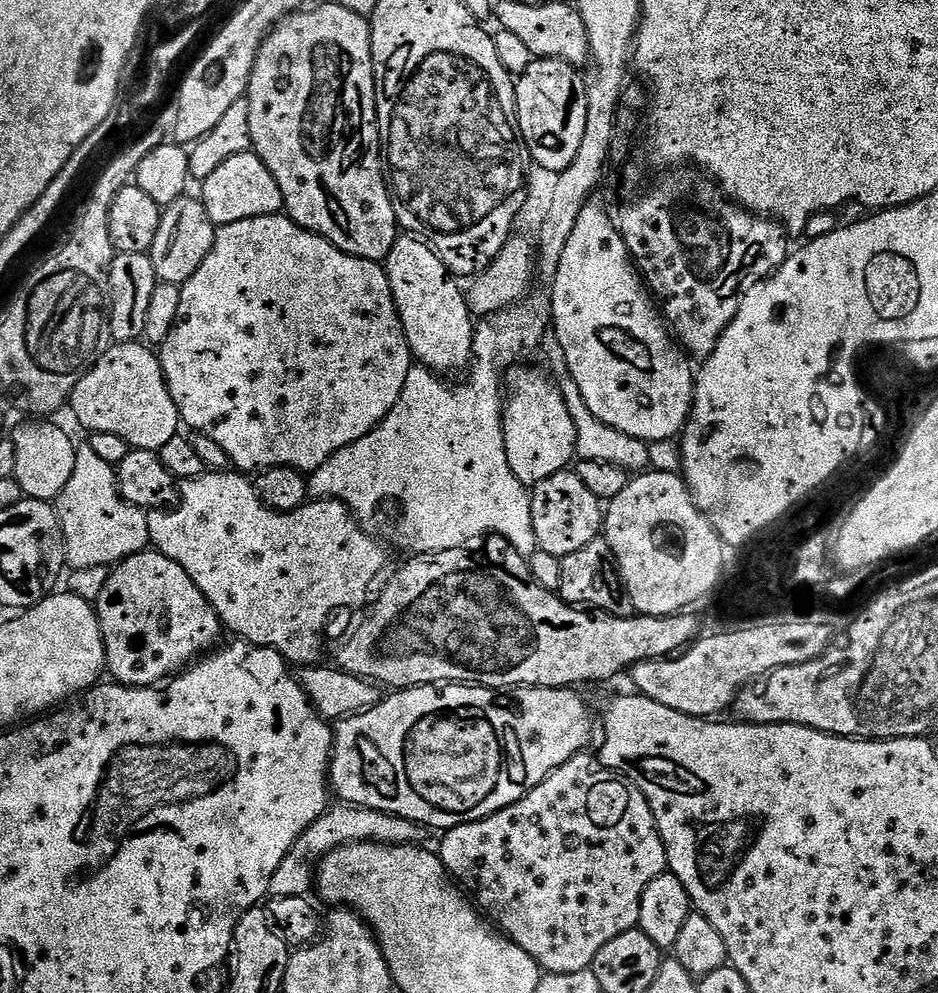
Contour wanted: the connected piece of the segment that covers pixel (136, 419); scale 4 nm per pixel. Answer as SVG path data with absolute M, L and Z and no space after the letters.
M116 342L111 346L113 348L105 347L97 355L96 363L72 391L70 409L72 408L73 414L76 415L77 422L92 432L105 432L108 436L117 436L118 439L125 440L132 448L159 453L160 448L166 446L170 438L177 436L182 428L180 412L168 389L160 357L144 342L131 344Z

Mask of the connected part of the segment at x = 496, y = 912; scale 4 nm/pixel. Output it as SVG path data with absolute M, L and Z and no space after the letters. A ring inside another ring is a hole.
M588 754L554 770L517 804L485 820L449 828L443 836L438 855L448 875L467 889L503 935L526 950L547 973L587 971L606 943L639 925L642 894L668 867L648 799L631 780L603 767L599 759L591 760Z

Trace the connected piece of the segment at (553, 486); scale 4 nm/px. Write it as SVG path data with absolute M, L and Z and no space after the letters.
M565 470L538 482L530 492L530 514L534 522L537 549L558 557L574 554L582 546L590 546L604 527L605 505L583 484L574 470Z

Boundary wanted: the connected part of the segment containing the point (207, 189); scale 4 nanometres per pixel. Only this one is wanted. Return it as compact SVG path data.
M252 150L222 162L222 166L218 166L218 170L210 174L210 178L203 180L202 188L204 188L202 193L204 209L206 214L210 214L212 223L217 226L284 212L282 190L274 174L270 174L270 170Z

